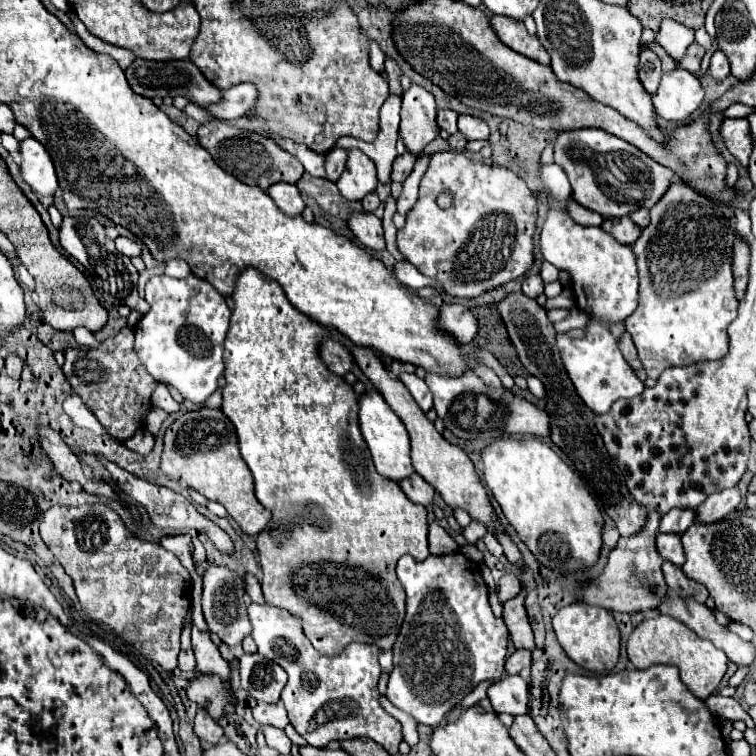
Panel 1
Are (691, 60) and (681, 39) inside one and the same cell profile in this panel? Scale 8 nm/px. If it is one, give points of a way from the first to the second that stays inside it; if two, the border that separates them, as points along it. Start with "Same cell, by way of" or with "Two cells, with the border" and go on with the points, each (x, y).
Two cells, with the border (677, 62), (679, 62), (683, 58), (685, 51), (687, 51), (689, 45), (691, 45), (691, 43), (693, 43), (694, 40)

